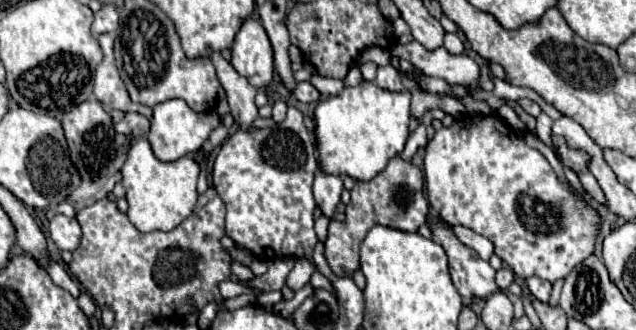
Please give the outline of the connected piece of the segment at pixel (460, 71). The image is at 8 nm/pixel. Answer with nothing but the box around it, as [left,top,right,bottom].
[402,41,480,89]

